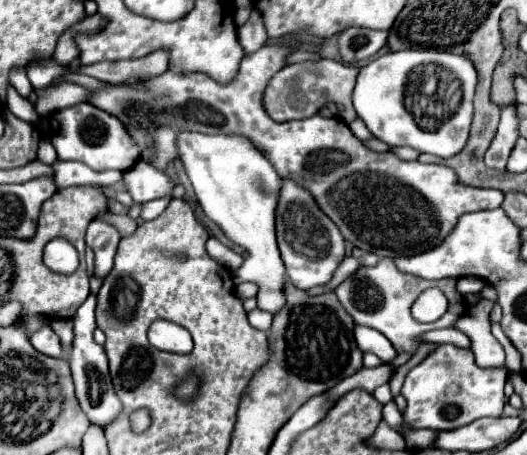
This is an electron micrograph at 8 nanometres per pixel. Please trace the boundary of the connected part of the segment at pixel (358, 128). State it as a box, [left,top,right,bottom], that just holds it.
[349,119,373,141]

